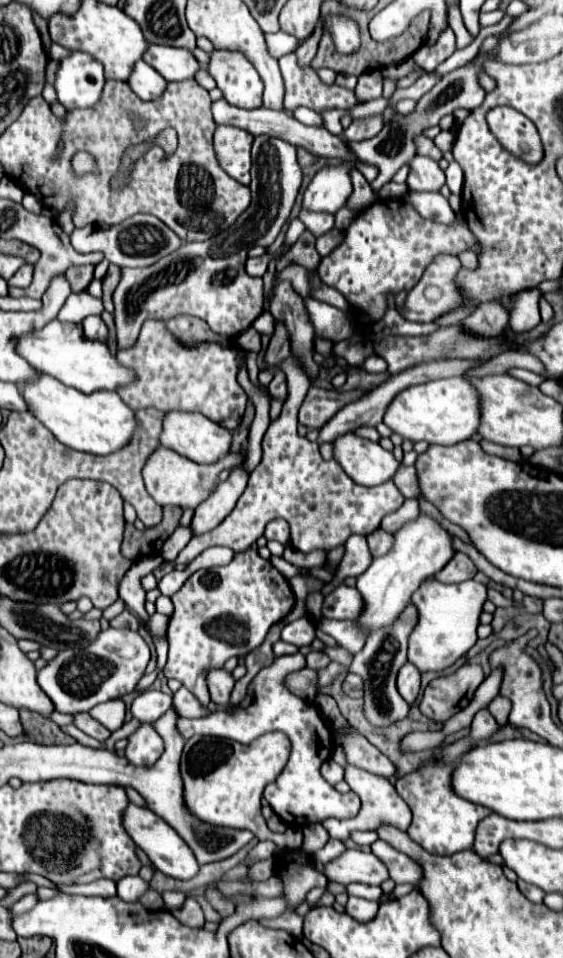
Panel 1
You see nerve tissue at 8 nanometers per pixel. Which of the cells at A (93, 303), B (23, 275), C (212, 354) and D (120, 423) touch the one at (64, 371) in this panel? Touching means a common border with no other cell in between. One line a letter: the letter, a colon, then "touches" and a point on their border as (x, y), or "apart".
A: touches (67, 321)
B: apart
C: touches (128, 367)
D: touches (76, 388)

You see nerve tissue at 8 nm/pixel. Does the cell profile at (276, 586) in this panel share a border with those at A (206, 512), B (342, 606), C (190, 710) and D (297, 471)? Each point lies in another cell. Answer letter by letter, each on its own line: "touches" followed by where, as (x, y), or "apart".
A: apart
B: apart
C: touches (195, 696)
D: touches (242, 550)

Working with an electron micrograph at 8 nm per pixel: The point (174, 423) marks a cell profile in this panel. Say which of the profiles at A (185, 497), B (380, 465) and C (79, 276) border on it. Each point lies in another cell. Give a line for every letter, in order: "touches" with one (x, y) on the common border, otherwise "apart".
A: touches (190, 458)
B: apart
C: apart

